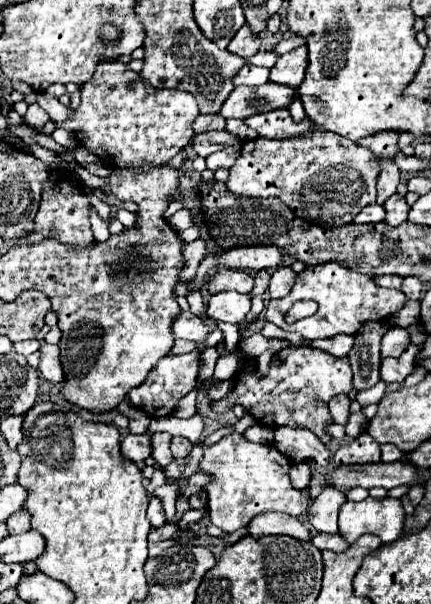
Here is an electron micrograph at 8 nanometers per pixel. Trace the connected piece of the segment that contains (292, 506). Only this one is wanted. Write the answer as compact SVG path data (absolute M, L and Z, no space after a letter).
M231 432L217 444L207 446L199 462L199 472L211 476L211 480L203 486L207 492L211 522L229 534L247 526L253 516L267 510L277 510L291 516L305 514L313 500L309 494L303 494L303 490L295 490L291 486L287 476L289 468L291 460L273 444L249 442L239 432Z

